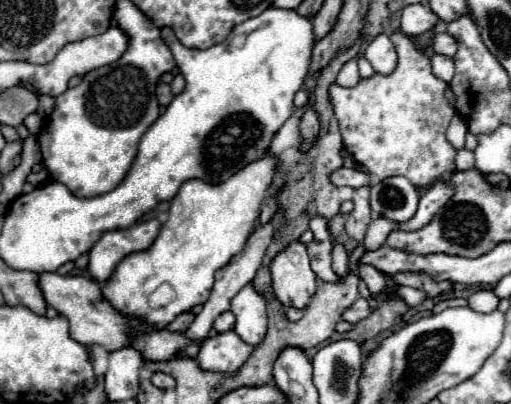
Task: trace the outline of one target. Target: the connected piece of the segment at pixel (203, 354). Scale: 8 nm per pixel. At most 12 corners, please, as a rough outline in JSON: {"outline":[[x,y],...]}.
{"outline":[[235,331],[199,341],[203,371],[237,373],[255,347]]}

